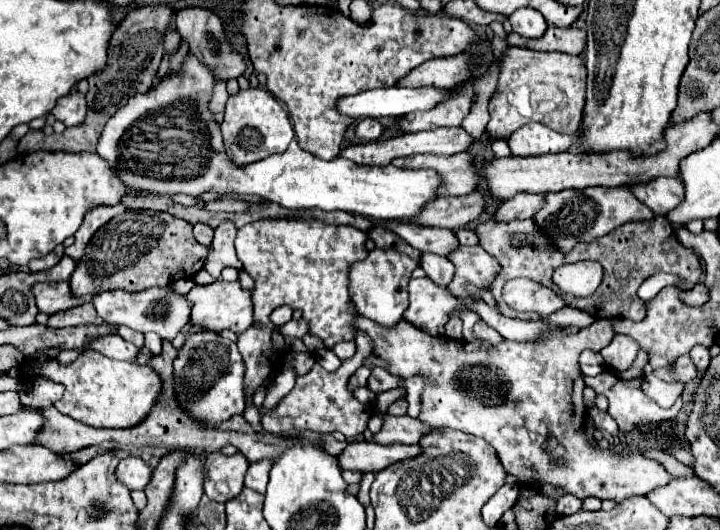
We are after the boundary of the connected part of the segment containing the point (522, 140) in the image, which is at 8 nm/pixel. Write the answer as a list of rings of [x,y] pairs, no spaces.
[[[528,124],[522,130],[512,132],[508,146],[514,156],[542,156],[566,152],[574,144],[572,136],[548,130],[544,124]]]

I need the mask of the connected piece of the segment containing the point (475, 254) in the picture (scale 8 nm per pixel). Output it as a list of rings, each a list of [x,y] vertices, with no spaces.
[[[460,246],[456,252],[452,252],[450,262],[456,266],[456,276],[448,284],[448,290],[456,298],[474,298],[478,300],[476,294],[470,294],[466,290],[468,284],[476,286],[478,290],[490,290],[494,276],[500,272],[500,264],[494,256],[490,256],[484,248],[480,246]]]

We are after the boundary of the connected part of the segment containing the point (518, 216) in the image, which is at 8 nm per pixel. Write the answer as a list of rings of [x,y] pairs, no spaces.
[[[518,194],[504,204],[498,206],[498,210],[492,214],[494,220],[528,220],[532,214],[544,204],[544,194]]]

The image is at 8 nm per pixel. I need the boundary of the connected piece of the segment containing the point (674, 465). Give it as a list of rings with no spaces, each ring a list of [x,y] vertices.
[[[650,449],[643,456],[657,460],[666,470],[675,477],[696,476],[692,467],[677,461],[673,456],[663,452],[661,449]]]

